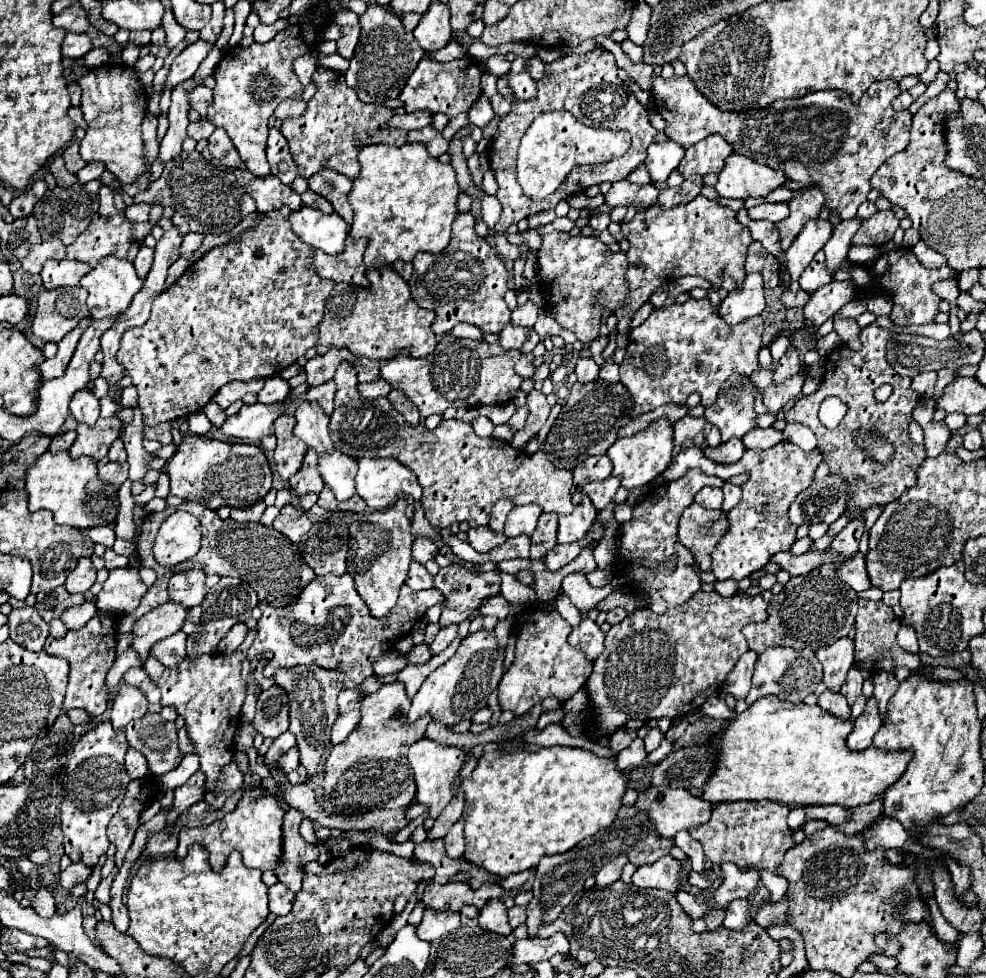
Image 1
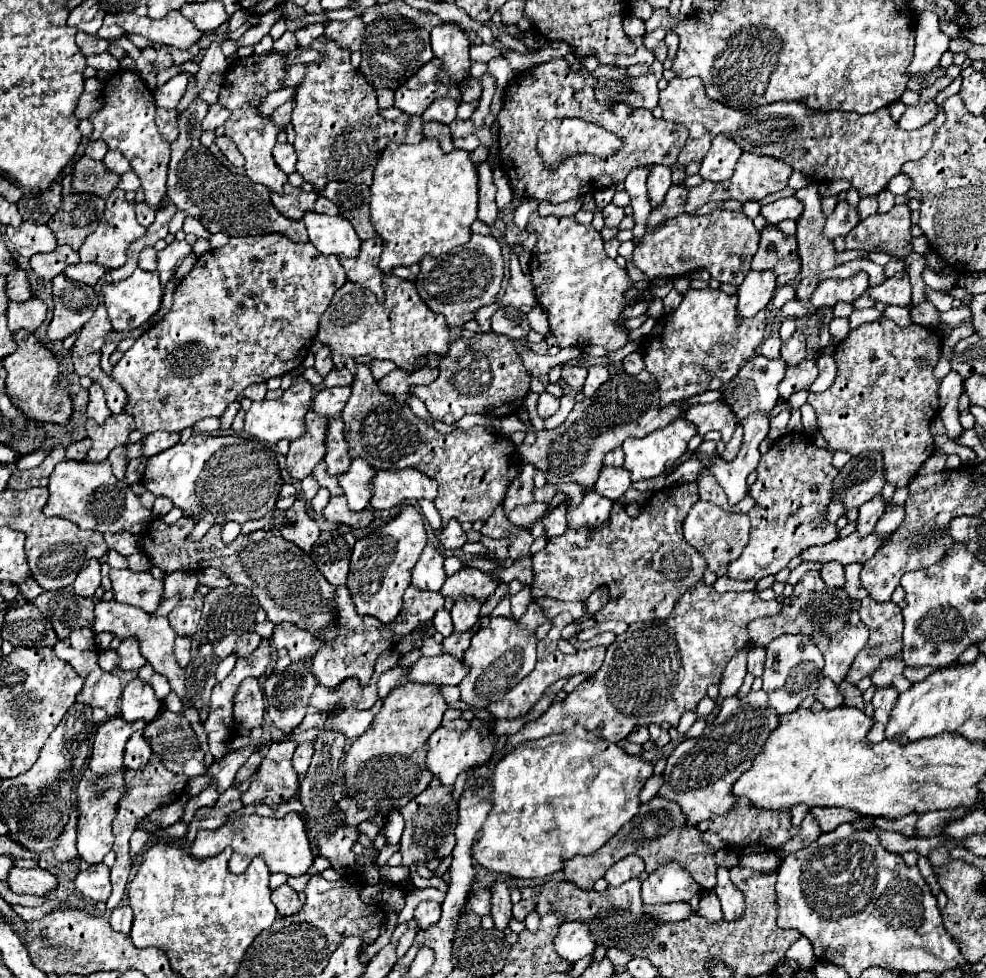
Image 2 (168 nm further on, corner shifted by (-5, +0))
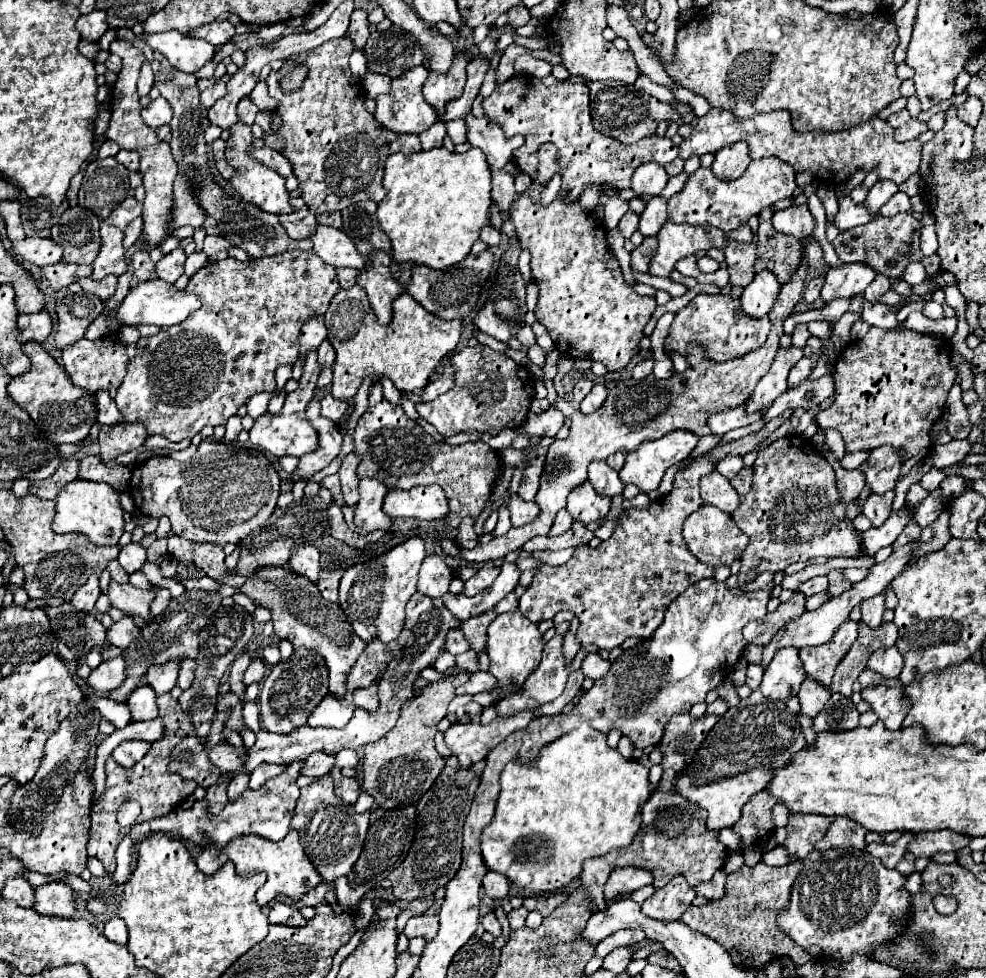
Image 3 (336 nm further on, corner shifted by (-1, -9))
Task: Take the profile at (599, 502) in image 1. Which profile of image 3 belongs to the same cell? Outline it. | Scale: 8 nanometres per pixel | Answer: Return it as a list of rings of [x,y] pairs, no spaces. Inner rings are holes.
[[[591,462],[589,482],[599,496],[607,496],[607,498],[623,494],[623,488],[625,488],[625,484],[619,480],[617,472],[613,468],[609,468],[605,462]]]

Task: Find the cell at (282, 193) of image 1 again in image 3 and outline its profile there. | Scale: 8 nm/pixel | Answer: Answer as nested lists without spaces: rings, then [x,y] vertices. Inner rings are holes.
[[[301,202],[299,208],[295,208],[291,214],[281,214],[279,222],[283,224],[283,228],[287,230],[287,234],[295,240],[299,238],[307,238],[311,236],[311,232],[315,232],[317,228],[317,220],[315,214]]]

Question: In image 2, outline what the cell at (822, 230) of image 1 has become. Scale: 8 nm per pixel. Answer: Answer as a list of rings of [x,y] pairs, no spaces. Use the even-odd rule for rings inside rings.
[[[839,201],[835,211],[827,217],[827,223],[825,223],[825,233],[829,239],[835,239],[837,235],[847,235],[855,225],[859,223],[859,211],[857,207],[845,203],[845,201]]]

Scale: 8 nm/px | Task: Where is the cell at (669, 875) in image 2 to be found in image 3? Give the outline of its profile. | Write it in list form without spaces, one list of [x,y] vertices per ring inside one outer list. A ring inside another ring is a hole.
[[[673,876],[671,882],[659,890],[651,898],[647,898],[641,906],[643,914],[653,920],[679,920],[681,914],[691,906],[695,898],[695,890],[687,884],[683,876]]]

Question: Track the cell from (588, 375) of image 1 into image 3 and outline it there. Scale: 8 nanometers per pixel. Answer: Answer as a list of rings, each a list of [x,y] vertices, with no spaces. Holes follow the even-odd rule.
[[[595,384],[595,386],[591,388],[591,392],[581,400],[581,404],[579,404],[581,412],[583,412],[583,414],[593,414],[593,412],[603,404],[605,396],[607,396],[607,388],[605,388],[603,384]]]

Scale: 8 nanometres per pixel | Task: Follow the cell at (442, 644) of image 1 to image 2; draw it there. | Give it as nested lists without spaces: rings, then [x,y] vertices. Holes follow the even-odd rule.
[[[457,599],[451,609],[455,631],[471,629],[479,621],[479,611],[481,603],[475,603],[475,599]]]

